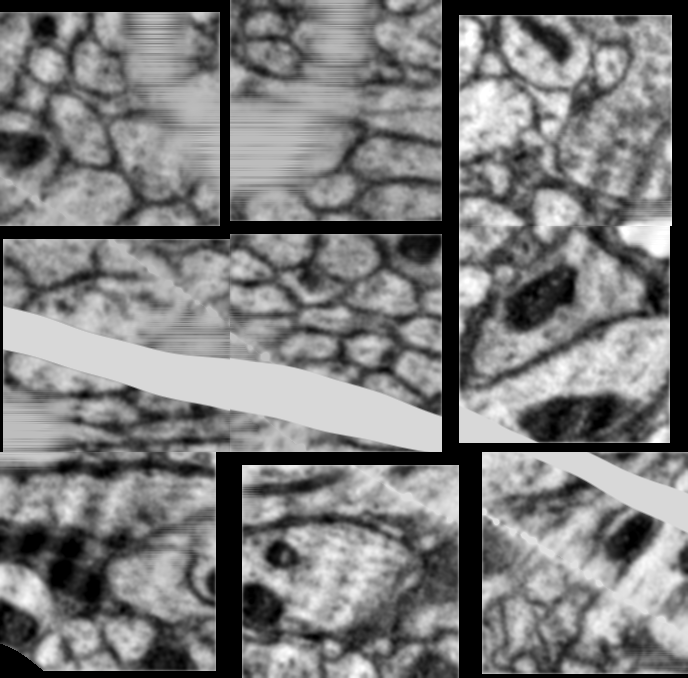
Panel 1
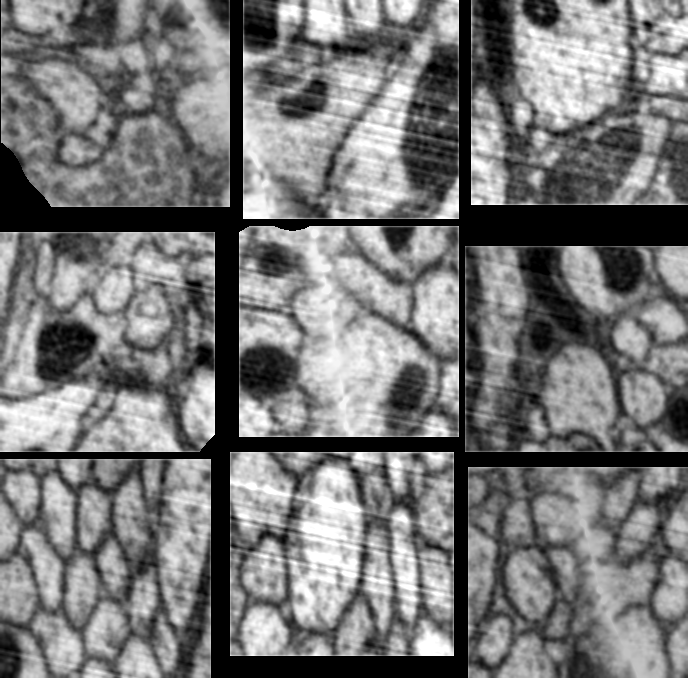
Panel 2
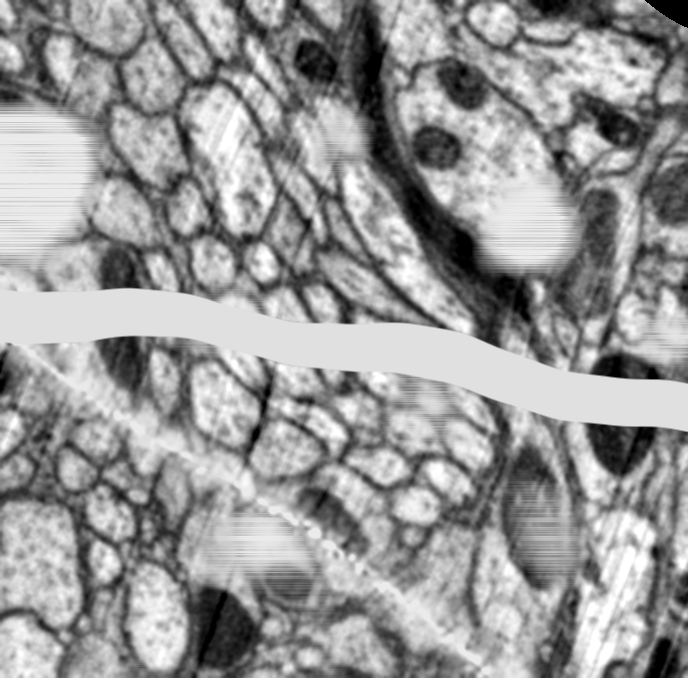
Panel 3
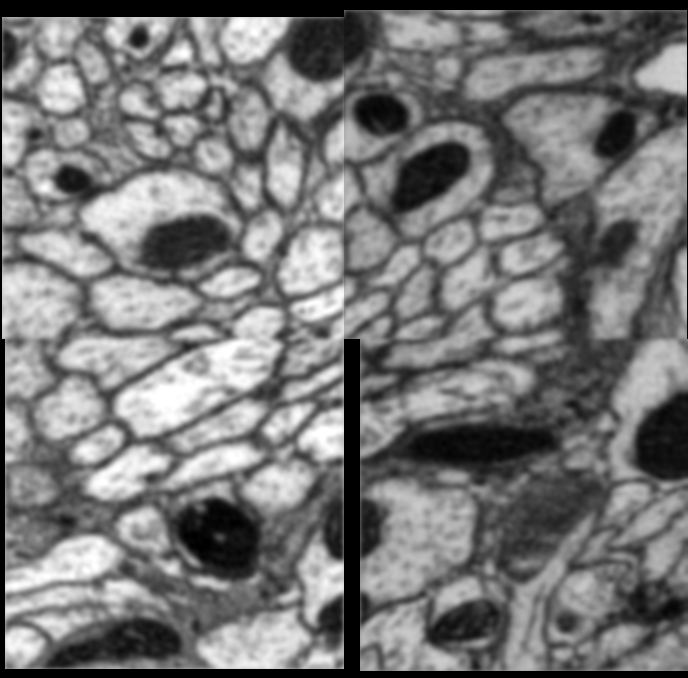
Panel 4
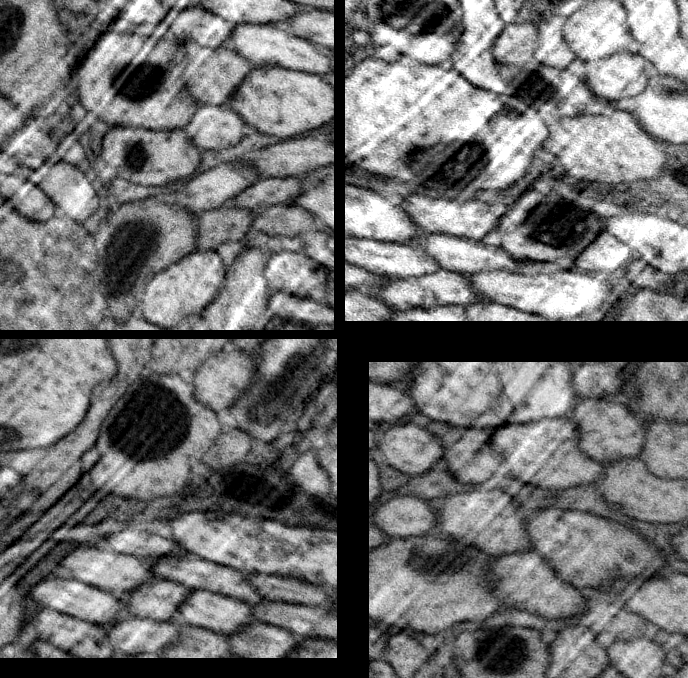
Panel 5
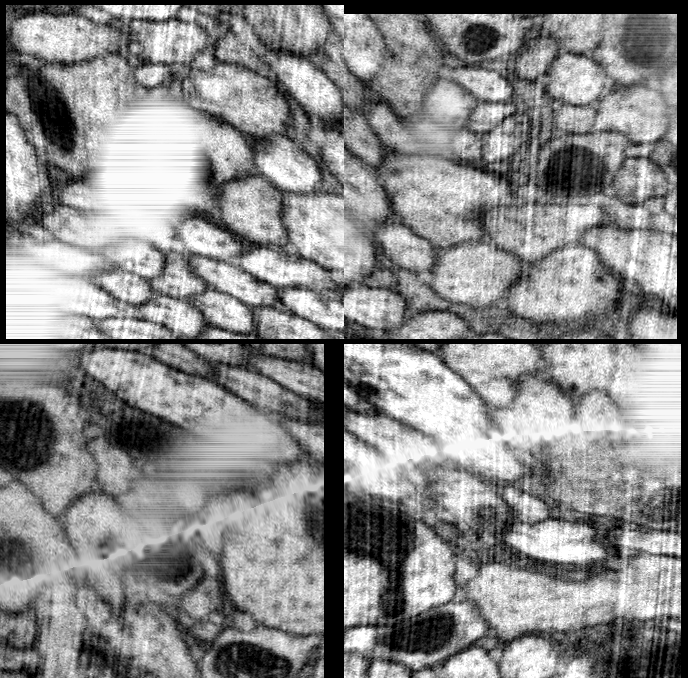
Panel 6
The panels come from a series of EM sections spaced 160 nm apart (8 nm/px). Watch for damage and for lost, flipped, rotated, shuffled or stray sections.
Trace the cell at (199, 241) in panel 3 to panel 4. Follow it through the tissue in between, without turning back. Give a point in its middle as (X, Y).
(256, 325)

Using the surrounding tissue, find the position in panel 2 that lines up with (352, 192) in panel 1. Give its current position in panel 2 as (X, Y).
(680, 581)

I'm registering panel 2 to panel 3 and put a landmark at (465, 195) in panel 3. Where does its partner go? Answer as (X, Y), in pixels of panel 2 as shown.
(537, 61)

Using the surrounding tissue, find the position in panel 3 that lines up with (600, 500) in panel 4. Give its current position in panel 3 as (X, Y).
(608, 293)

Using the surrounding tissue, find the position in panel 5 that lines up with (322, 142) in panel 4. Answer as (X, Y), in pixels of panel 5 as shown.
(206, 166)

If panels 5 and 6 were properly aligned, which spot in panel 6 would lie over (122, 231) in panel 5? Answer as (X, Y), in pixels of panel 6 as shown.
(261, 30)

